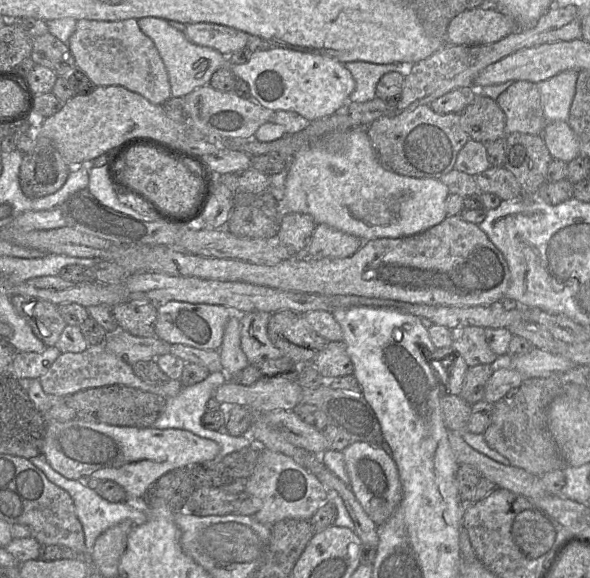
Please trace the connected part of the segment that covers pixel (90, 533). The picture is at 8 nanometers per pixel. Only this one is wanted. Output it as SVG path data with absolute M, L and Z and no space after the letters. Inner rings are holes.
M43 455L30 459L30 462L41 470L45 476L55 485L65 490L72 498L76 515L82 525L85 538L86 553L92 554L97 538L107 529L129 520L134 526L146 523L149 519L149 508L140 504L127 504L125 502L111 503L103 499L98 493L85 485L84 481L67 479L55 471Z

